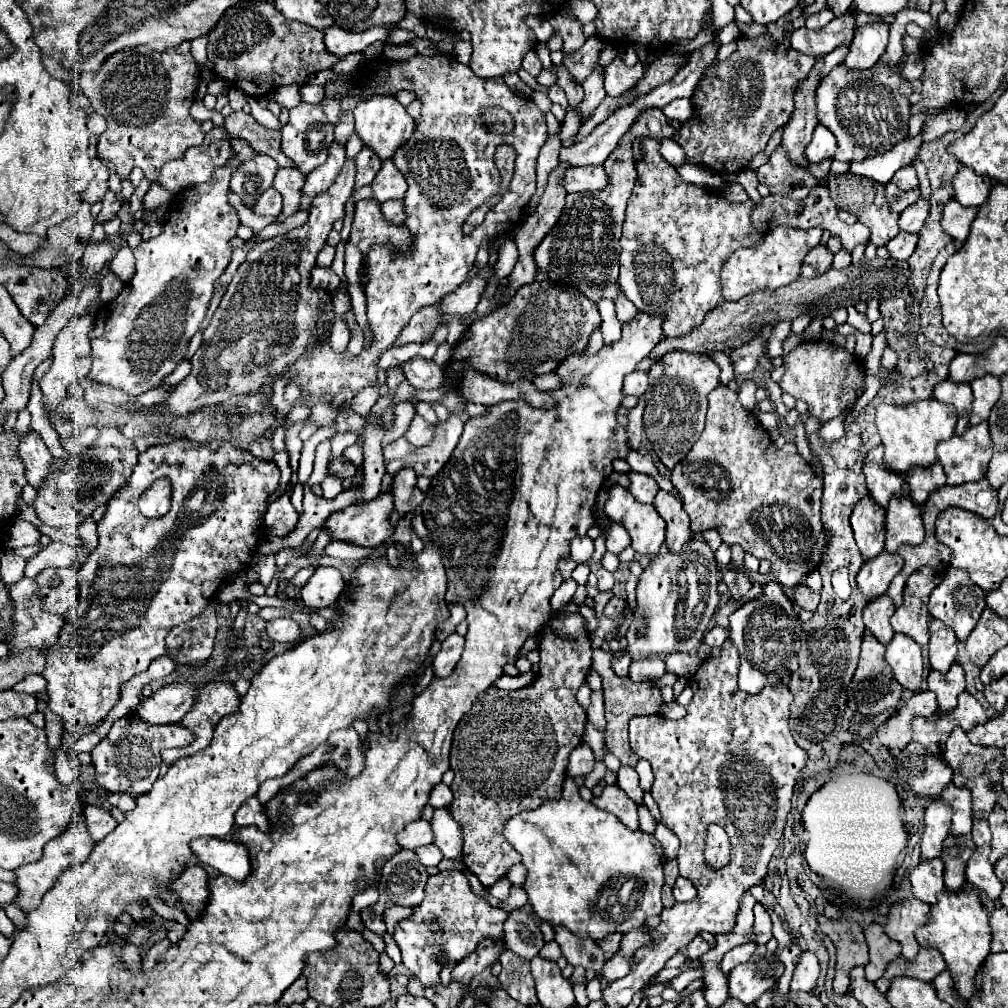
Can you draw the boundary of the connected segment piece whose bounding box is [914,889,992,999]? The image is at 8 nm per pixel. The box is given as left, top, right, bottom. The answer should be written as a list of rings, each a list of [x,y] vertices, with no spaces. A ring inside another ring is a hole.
[[[964,889],[964,891],[942,891],[938,895],[938,903],[932,905],[928,913],[926,925],[916,929],[916,939],[920,947],[936,947],[944,961],[946,967],[954,979],[954,985],[958,993],[964,999],[970,999],[974,995],[974,975],[980,969],[982,961],[990,953],[990,931],[988,931],[988,911],[974,889]]]

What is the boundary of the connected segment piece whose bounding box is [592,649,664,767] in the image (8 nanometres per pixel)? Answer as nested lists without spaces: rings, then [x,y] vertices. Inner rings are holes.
[[[594,649],[594,655],[592,655],[592,669],[596,669],[602,677],[602,687],[604,687],[604,699],[606,699],[606,745],[608,749],[620,759],[622,765],[628,765],[628,767],[636,767],[638,763],[638,755],[634,751],[628,749],[628,743],[624,745],[624,741],[628,741],[628,721],[632,717],[638,717],[638,715],[658,715],[660,713],[660,707],[662,707],[662,697],[660,697],[660,689],[656,687],[654,681],[642,681],[642,683],[634,683],[630,677],[618,677],[612,667],[610,667],[610,661],[612,661],[612,655],[610,651],[604,651],[604,649]]]

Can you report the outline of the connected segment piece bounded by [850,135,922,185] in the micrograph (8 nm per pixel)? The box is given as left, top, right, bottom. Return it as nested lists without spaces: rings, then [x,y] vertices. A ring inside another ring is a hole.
[[[922,135],[914,139],[904,139],[882,155],[874,155],[860,163],[850,163],[850,171],[886,185],[900,167],[906,167],[906,163],[916,159],[916,151],[920,149],[920,145],[922,145]]]

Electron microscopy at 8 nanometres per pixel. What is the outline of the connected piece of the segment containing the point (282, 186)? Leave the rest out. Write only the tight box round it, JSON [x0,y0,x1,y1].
[274,167,304,217]

